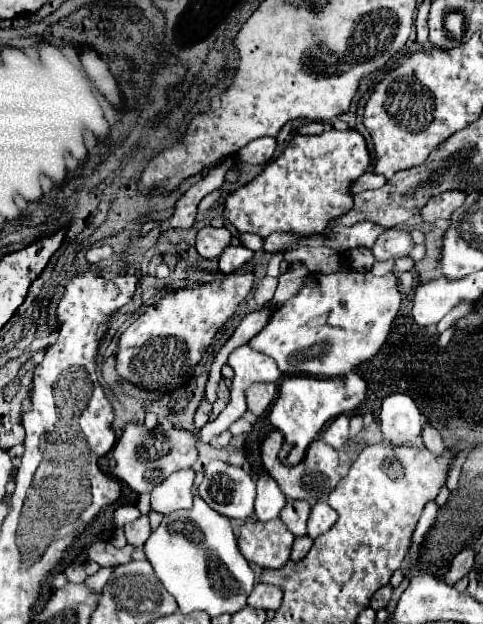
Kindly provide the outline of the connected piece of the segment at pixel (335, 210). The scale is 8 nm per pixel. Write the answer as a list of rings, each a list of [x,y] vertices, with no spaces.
[[[324,131],[322,135],[296,135],[288,147],[250,183],[230,193],[224,201],[224,217],[240,233],[268,237],[274,232],[298,235],[322,233],[326,223],[352,209],[350,185],[372,169],[366,139],[354,131]]]

